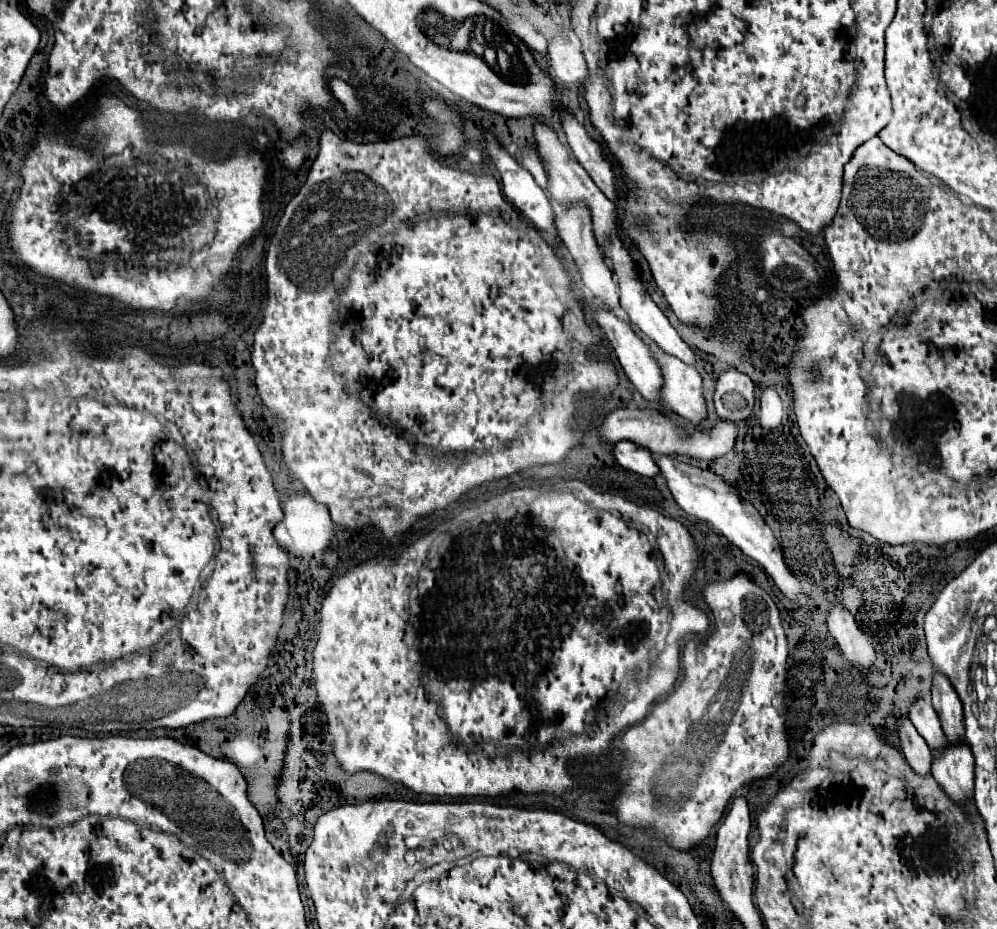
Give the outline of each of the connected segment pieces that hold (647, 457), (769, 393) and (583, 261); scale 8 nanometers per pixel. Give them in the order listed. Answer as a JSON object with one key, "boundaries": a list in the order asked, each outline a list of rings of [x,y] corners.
{"boundaries":[[[[620,441],[612,445],[612,455],[618,461],[618,465],[622,465],[628,471],[634,471],[646,477],[654,477],[658,473],[658,465],[654,463],[652,453],[644,447],[632,445],[630,441]]],[[[766,389],[760,397],[760,425],[764,429],[782,425],[782,401],[774,389]]],[[[554,203],[554,213],[556,213],[556,227],[560,231],[560,237],[566,245],[566,249],[570,251],[580,277],[586,285],[586,289],[608,309],[616,311],[620,309],[620,297],[618,297],[618,289],[616,289],[616,281],[612,275],[612,269],[608,267],[608,263],[604,261],[604,255],[600,251],[600,247],[596,245],[594,233],[592,233],[592,223],[590,223],[590,213],[584,205],[572,205],[572,207],[562,207]]]]}

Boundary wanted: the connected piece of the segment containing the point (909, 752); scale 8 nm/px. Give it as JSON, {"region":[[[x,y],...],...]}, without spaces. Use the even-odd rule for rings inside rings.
{"region":[[[908,717],[902,719],[902,725],[898,727],[898,737],[902,753],[908,759],[910,767],[920,775],[928,773],[932,763],[932,753],[928,749],[928,743],[924,741],[924,737],[920,737],[920,733],[916,733],[916,727]]]}

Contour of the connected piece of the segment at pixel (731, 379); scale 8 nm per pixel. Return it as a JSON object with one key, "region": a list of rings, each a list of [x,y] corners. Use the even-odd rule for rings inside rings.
{"region":[[[730,369],[720,375],[714,393],[714,409],[722,419],[746,421],[754,413],[754,383],[746,373]]]}

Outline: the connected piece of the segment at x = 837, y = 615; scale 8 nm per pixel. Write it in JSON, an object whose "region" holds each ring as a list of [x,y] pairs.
{"region":[[[832,601],[828,603],[826,623],[830,635],[838,641],[844,657],[860,671],[868,671],[876,659],[874,645],[858,625],[856,617],[842,603]]]}

